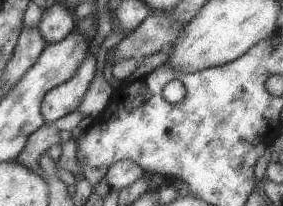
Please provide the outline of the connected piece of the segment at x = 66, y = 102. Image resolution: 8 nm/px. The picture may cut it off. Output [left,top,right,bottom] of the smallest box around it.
[40,51,95,123]

